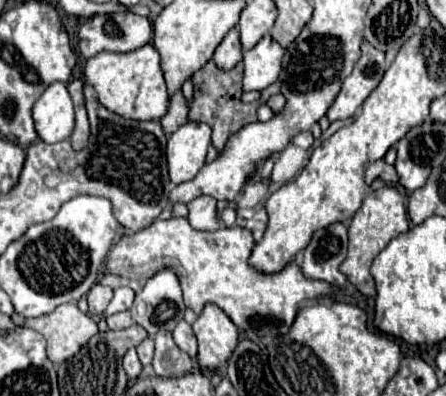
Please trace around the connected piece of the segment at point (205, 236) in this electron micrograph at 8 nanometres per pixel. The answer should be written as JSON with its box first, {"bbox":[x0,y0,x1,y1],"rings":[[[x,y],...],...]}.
{"bbox":[106,217,338,337],"rings":[[[172,217],[168,221],[156,219],[150,227],[136,233],[126,233],[118,243],[114,243],[106,259],[106,273],[148,281],[158,271],[170,269],[180,281],[186,307],[200,315],[204,305],[218,305],[236,327],[248,331],[252,337],[284,335],[294,321],[300,301],[338,291],[338,287],[332,287],[324,281],[306,279],[294,261],[286,265],[282,273],[264,275],[254,271],[248,267],[252,247],[252,233],[242,227],[198,231],[192,229],[184,217]]]}

